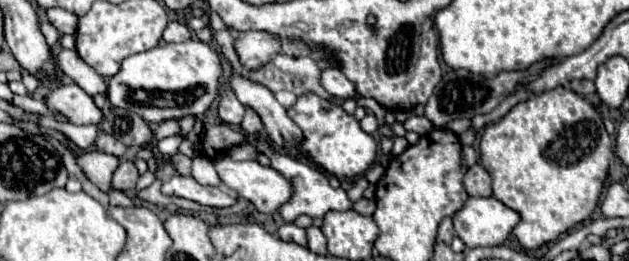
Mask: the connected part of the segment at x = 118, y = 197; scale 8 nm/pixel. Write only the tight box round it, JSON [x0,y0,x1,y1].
[108,189,134,207]

